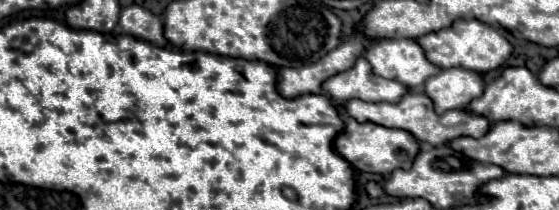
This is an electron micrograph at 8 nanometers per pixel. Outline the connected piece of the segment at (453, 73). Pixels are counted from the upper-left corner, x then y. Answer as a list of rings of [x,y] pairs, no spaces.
[[[451,67],[427,79],[423,89],[441,115],[449,109],[463,109],[471,99],[479,97],[483,93],[483,79],[475,71]]]

